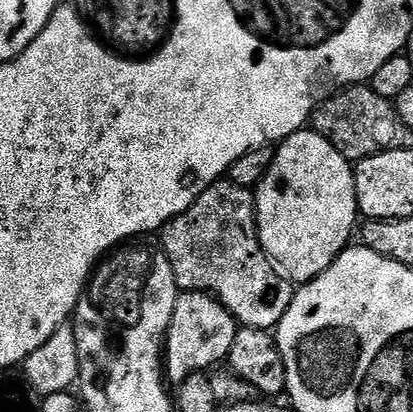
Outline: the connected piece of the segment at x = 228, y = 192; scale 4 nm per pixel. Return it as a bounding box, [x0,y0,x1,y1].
[159,181,294,328]

